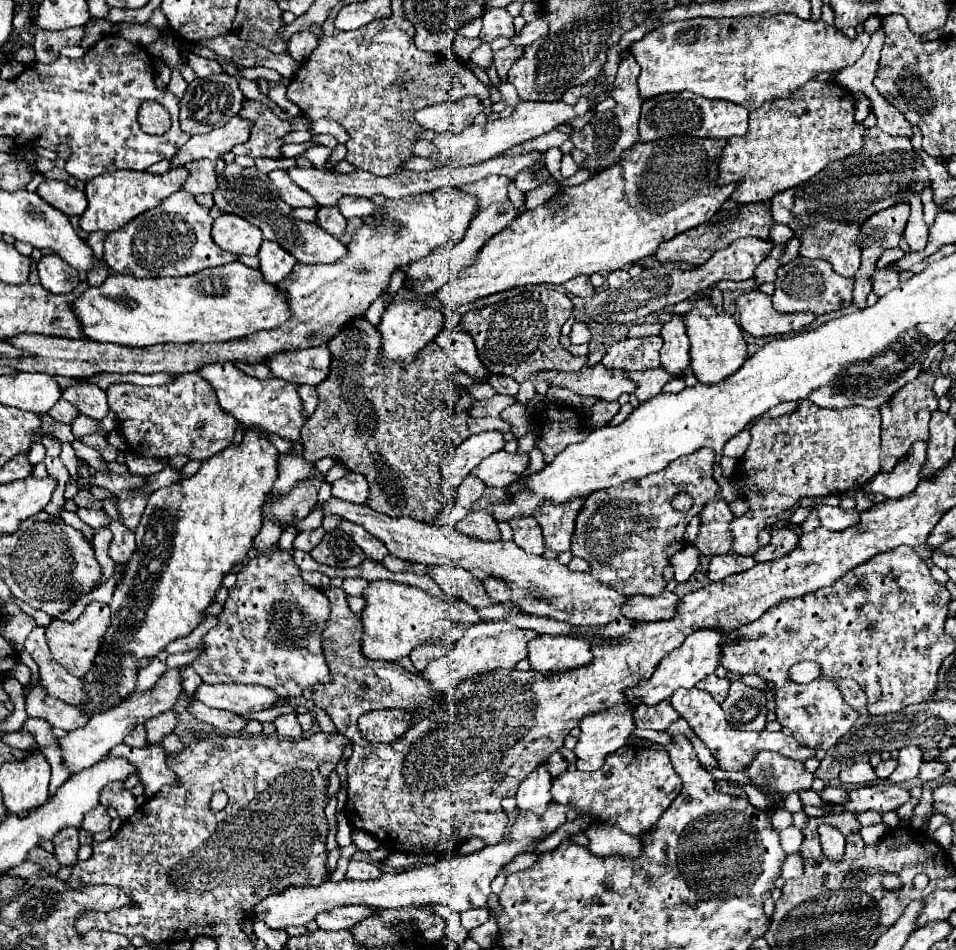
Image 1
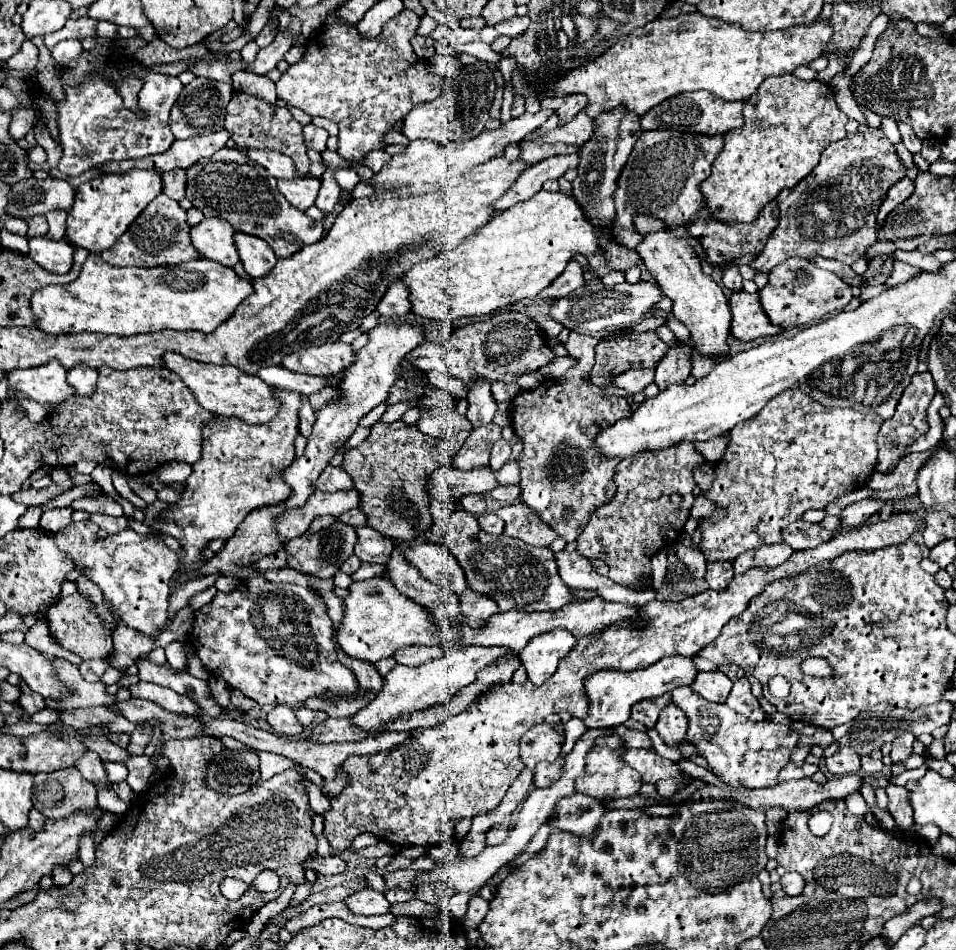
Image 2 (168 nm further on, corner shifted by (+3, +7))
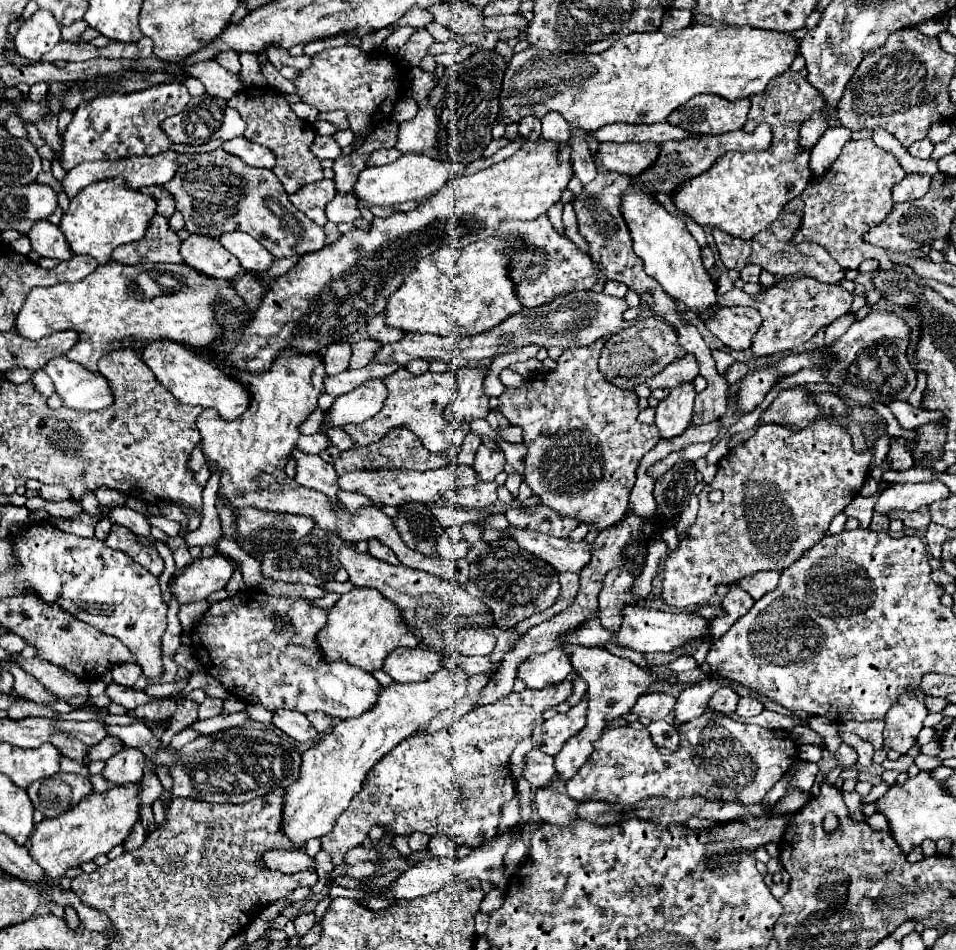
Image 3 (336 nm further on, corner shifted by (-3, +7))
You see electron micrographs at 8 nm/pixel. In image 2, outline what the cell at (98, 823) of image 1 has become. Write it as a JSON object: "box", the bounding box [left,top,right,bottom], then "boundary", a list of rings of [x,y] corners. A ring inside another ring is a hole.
{"box":[34,767,98,819],"boundary":[[[76,767],[36,773],[34,807],[48,819],[64,819],[72,813],[92,813],[98,807],[96,787],[86,781]]]}

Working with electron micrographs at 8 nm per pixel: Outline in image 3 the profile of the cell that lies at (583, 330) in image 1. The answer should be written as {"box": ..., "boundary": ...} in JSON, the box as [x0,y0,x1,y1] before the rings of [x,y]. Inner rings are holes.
{"box":[500,339,660,529],"boundary":[[[604,339],[586,347],[564,349],[554,371],[540,373],[522,387],[506,387],[500,395],[500,411],[504,417],[512,425],[520,425],[524,429],[524,445],[528,447],[524,481],[544,505],[560,515],[592,523],[594,529],[606,529],[624,517],[628,497],[636,481],[636,469],[642,457],[660,441],[656,425],[644,425],[638,421],[640,409],[636,391],[608,383],[598,371],[602,347]]]}

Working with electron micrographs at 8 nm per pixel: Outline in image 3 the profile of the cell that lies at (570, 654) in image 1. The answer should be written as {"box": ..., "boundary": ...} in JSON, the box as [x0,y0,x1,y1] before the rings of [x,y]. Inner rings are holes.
{"box":[518,649,572,689],"boundary":[[[552,649],[542,655],[530,655],[518,665],[518,679],[530,689],[544,689],[548,685],[562,683],[572,671],[572,663],[562,649]]]}

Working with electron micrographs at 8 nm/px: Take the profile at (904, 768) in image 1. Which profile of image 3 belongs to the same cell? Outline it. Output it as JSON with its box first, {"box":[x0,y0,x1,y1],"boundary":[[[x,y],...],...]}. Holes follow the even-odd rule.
{"box":[884,689,926,755],"boundary":[[[908,689],[904,695],[900,695],[900,703],[894,705],[884,717],[884,745],[904,755],[914,745],[926,715],[926,705],[916,699],[914,691]]]}

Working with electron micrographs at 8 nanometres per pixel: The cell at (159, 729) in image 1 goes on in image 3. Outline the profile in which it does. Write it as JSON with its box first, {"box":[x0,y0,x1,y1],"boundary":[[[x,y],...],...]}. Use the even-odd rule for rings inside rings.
{"box":[102,747,144,785],"boundary":[[[124,747],[120,753],[116,753],[106,761],[102,777],[114,785],[138,783],[144,775],[142,769],[144,769],[144,757],[140,757],[136,749]]]}

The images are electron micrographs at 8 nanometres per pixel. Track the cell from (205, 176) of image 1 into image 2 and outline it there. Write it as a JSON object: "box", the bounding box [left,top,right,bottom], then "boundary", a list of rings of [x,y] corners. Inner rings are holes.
{"box":[164,169,186,199],"boundary":[[[172,169],[166,171],[164,175],[164,193],[170,199],[184,199],[186,197],[186,169]]]}

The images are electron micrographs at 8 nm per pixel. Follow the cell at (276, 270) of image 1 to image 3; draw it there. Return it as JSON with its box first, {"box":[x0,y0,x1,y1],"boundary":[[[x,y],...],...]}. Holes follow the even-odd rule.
{"box":[218,231,274,273],"boundary":[[[234,231],[234,233],[224,233],[218,243],[228,249],[230,253],[234,253],[240,261],[240,265],[248,271],[254,271],[254,273],[260,273],[260,271],[268,271],[274,257],[272,253],[268,253],[254,237],[250,237],[248,233],[240,233],[240,231]]]}

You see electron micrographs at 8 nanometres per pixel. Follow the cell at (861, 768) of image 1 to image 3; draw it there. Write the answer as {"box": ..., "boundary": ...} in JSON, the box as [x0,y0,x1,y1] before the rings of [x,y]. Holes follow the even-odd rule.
{"box":[834,743,856,767],"boundary":[[[842,743],[842,745],[838,747],[838,751],[834,753],[834,757],[836,757],[836,761],[838,761],[842,767],[852,767],[852,765],[856,765],[856,751],[854,751],[850,745],[846,745],[846,743]]]}

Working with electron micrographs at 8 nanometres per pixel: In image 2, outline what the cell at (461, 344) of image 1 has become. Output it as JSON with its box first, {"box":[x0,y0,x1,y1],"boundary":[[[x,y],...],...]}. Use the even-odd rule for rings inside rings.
{"box":[466,377,496,427],"boundary":[[[474,377],[468,383],[468,395],[466,395],[470,407],[466,413],[466,419],[478,427],[478,425],[486,425],[492,421],[494,413],[496,413],[496,401],[490,393],[490,379],[484,377]]]}

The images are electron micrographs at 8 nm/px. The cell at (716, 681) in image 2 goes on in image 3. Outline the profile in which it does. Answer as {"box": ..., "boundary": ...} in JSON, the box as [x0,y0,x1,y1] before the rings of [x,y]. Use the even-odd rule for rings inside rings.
{"box":[710,687,740,713],"boundary":[[[722,687],[722,689],[718,689],[718,691],[712,695],[712,699],[710,699],[710,709],[724,711],[724,713],[736,711],[738,699],[740,699],[740,697],[738,697],[730,687]]]}

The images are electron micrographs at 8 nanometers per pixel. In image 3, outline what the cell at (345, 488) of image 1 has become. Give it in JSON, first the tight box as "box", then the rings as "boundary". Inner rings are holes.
{"box":[290,449,338,501],"boundary":[[[294,449],[290,457],[296,461],[296,477],[294,479],[300,485],[310,487],[310,489],[320,489],[322,493],[332,497],[332,501],[338,501],[338,497],[336,497],[338,477],[336,477],[332,463],[326,463],[324,459],[320,459],[320,455],[302,453],[300,449]]]}

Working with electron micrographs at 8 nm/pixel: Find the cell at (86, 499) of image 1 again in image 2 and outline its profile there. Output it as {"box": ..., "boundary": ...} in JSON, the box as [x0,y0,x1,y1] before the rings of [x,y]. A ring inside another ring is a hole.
{"box":[72,495,124,517],"boundary":[[[108,495],[78,499],[78,501],[72,503],[72,509],[82,509],[82,511],[88,511],[88,513],[106,513],[106,515],[116,515],[116,517],[124,515],[122,505]]]}

